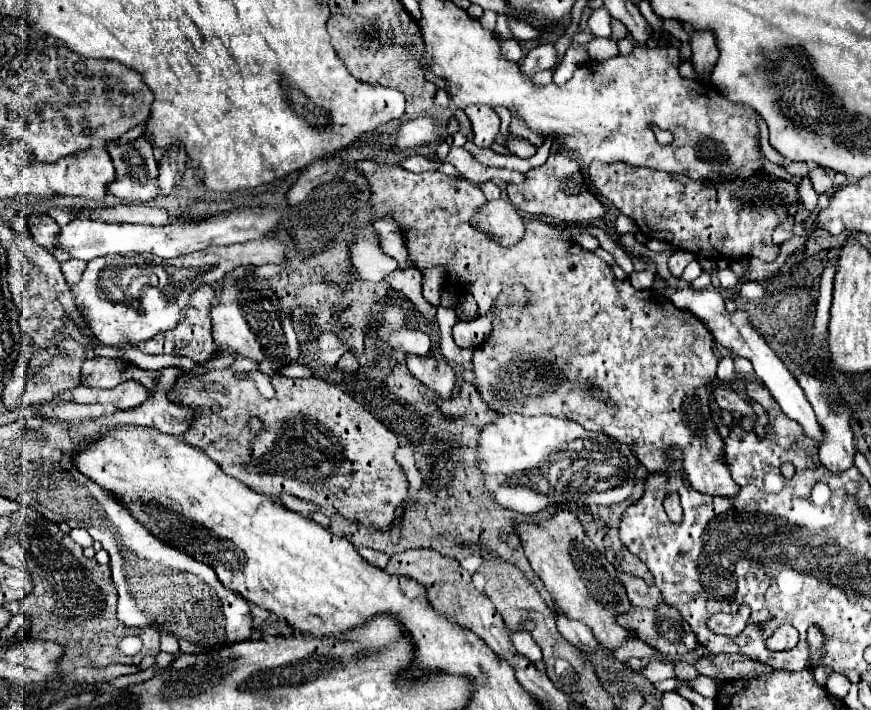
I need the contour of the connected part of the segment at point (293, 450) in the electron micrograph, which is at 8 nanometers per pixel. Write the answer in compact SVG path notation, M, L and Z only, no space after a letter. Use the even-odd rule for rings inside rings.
M231 369L179 379L175 385L181 393L177 403L201 407L201 415L193 421L183 439L217 461L225 473L275 501L279 493L289 493L321 509L335 509L361 525L389 529L395 519L395 509L407 497L409 489L407 475L395 459L399 447L395 433L357 401L323 379L277 375L271 381L275 397L263 399L253 379L237 377ZM209 383L223 385L225 393L207 393L205 385ZM205 401L221 403L223 411L211 415L211 403ZM249 415L263 419L265 431L261 435L249 433Z

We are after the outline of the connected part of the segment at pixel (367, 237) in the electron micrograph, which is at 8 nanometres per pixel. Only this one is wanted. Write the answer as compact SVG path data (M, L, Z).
M371 229L357 233L355 245L351 245L351 263L359 275L369 281L381 281L385 275L399 269L399 263L381 251L377 231Z

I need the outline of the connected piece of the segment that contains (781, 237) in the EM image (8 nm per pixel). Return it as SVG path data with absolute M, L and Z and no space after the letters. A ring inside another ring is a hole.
M794 216L786 219L782 224L780 224L774 230L772 234L772 241L775 244L781 245L786 240L790 239L793 236L792 228L794 226Z

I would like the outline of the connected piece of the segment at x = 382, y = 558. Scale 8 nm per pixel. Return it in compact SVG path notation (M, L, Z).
M361 549L359 551L367 561L371 561L371 565L375 565L375 567L385 567L387 565L387 561L389 561L389 555L385 555L385 553L381 553L381 551L371 551L371 549Z

